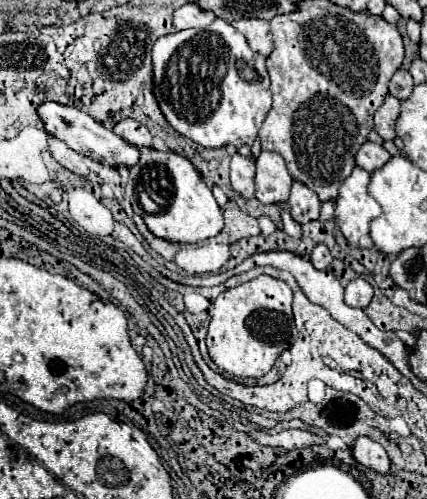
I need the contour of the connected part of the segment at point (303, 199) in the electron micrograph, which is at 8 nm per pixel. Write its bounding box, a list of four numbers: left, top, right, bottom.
[288,182,320,224]

